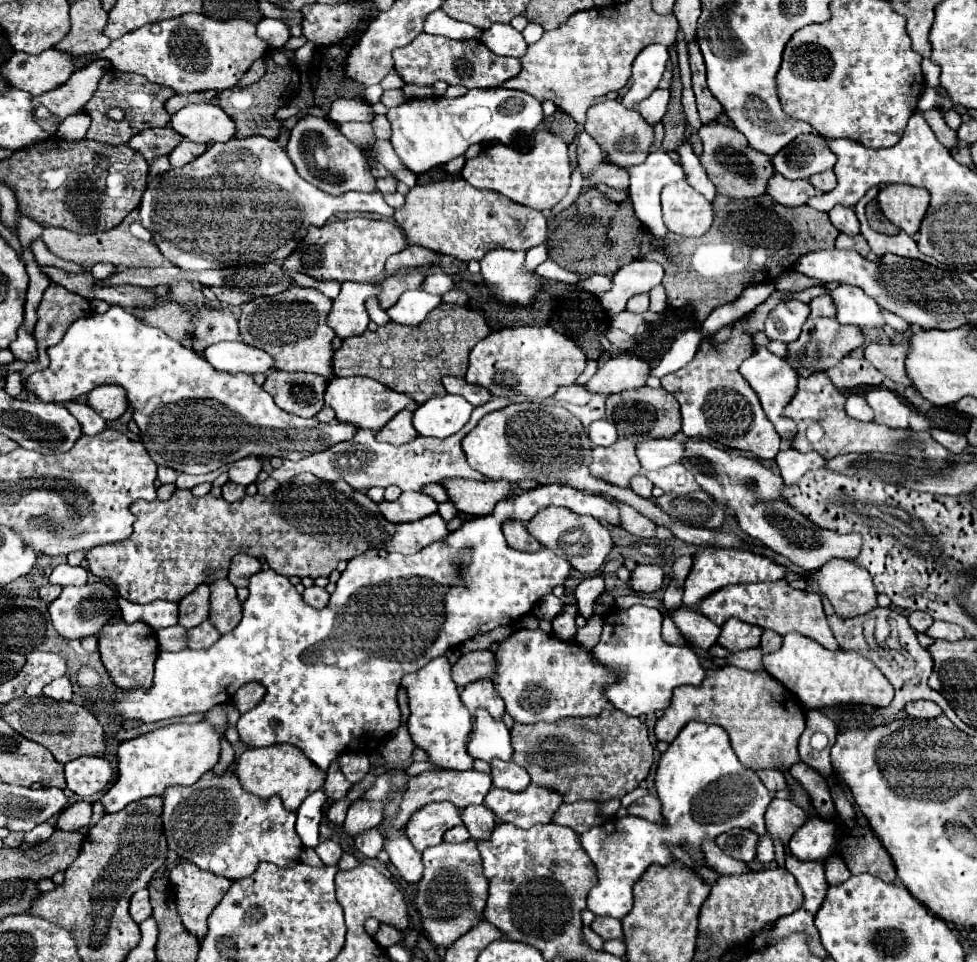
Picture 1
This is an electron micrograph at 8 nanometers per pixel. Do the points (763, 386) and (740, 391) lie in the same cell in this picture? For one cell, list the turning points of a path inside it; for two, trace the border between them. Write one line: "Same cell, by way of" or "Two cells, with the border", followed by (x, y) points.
Two cells, with the border (754, 346), (754, 353), (750, 354), (750, 357), (747, 357), (741, 363), (739, 373), (756, 393), (765, 415), (774, 425), (775, 431), (781, 438)

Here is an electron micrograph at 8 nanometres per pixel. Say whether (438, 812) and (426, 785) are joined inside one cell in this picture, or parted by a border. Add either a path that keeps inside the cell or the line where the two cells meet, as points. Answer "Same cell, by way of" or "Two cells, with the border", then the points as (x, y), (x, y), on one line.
Two cells, with the border (404, 827), (411, 818), (411, 815), (425, 807), (425, 805), (448, 801), (461, 811)

